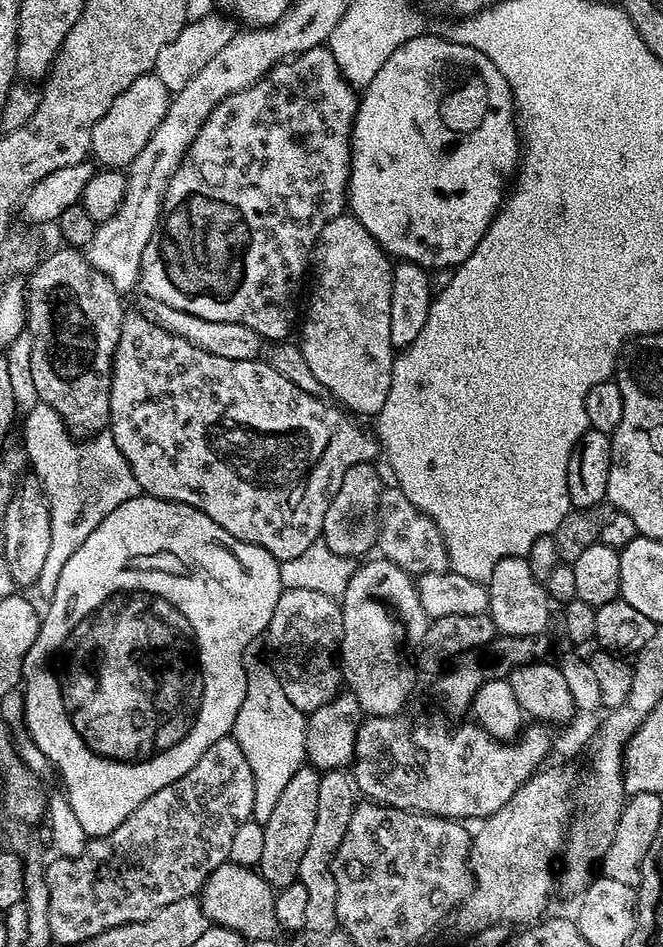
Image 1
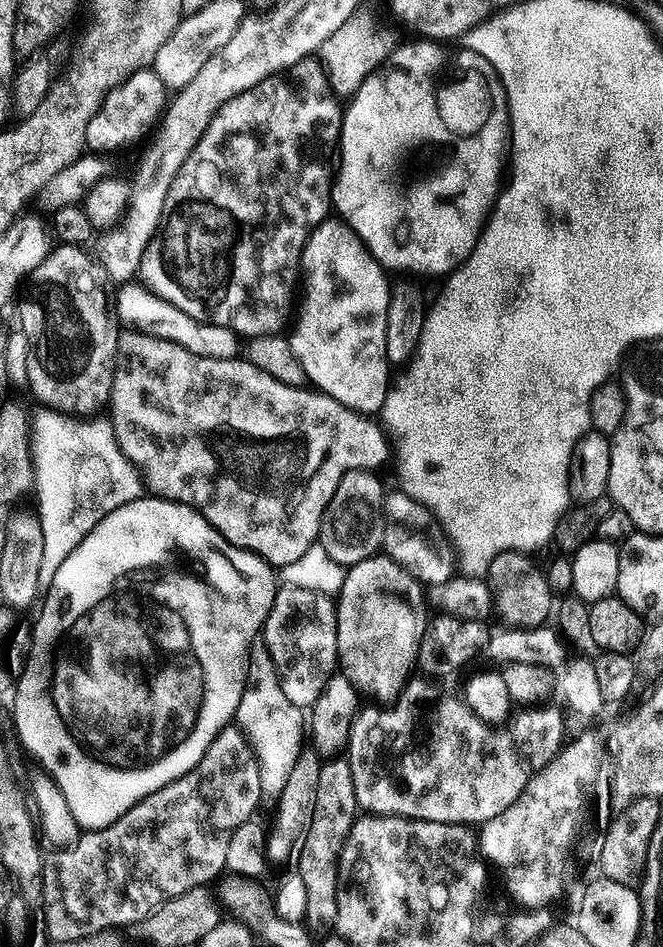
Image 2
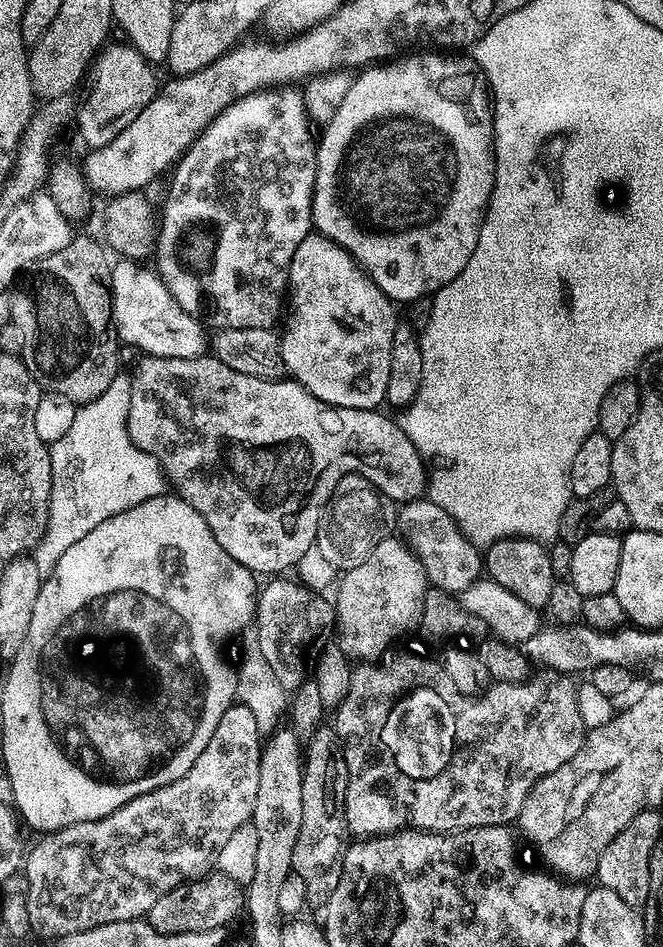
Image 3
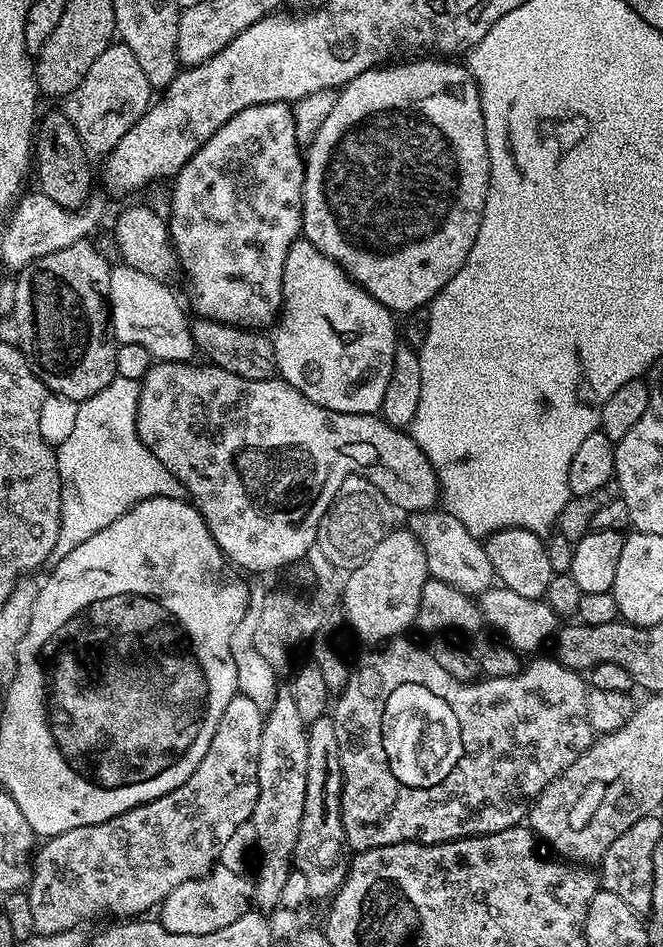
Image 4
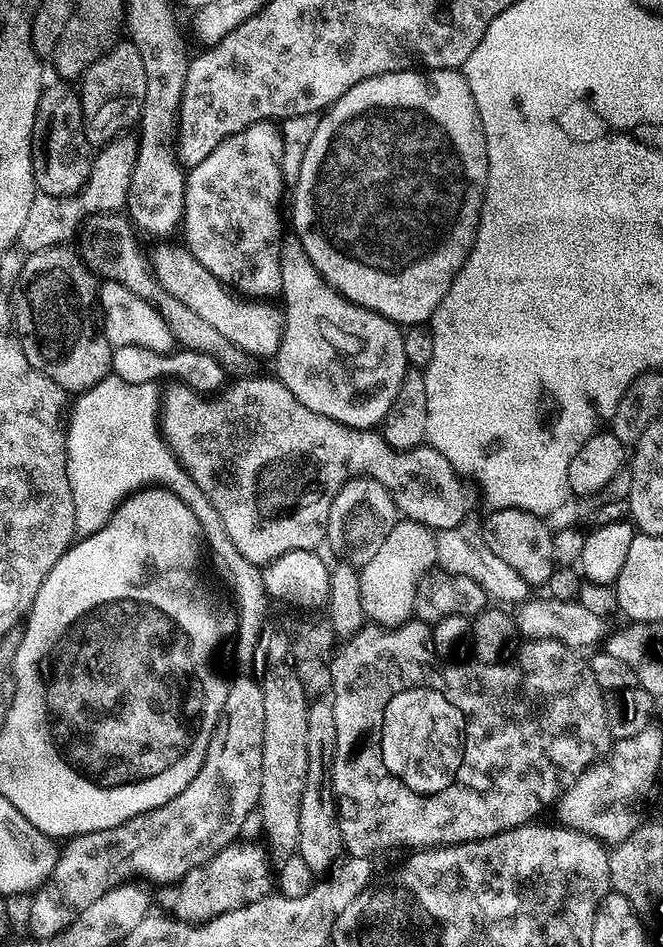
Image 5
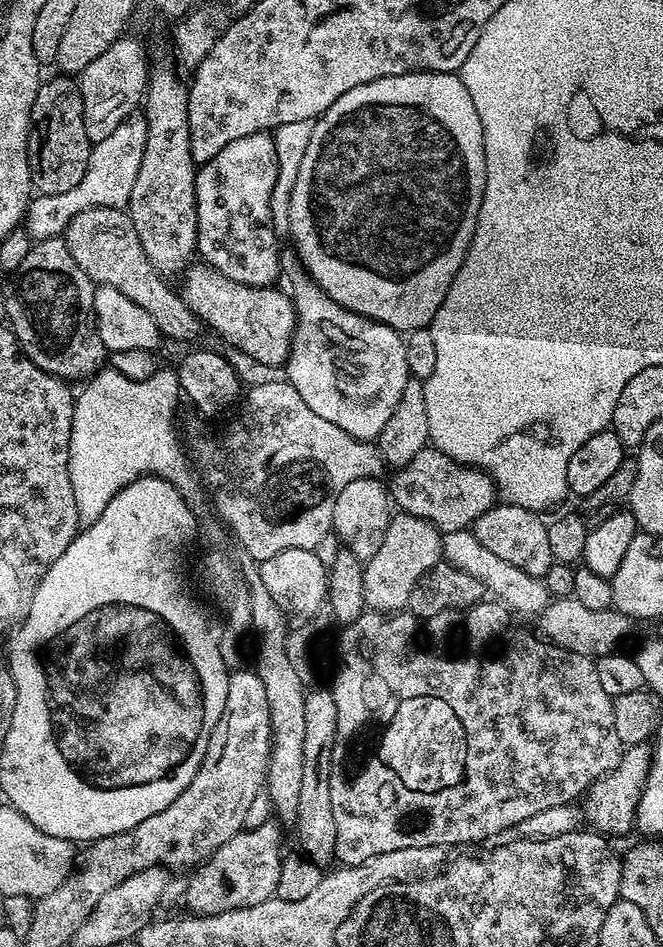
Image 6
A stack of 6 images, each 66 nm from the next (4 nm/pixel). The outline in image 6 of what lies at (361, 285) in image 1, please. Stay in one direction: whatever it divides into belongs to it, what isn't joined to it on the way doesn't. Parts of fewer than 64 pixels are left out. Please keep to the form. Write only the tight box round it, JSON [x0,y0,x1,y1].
[280,251,408,441]

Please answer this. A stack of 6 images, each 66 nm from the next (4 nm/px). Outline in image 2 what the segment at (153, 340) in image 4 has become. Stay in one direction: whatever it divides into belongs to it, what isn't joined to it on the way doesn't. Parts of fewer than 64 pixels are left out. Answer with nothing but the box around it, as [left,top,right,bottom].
[114,282,237,360]

